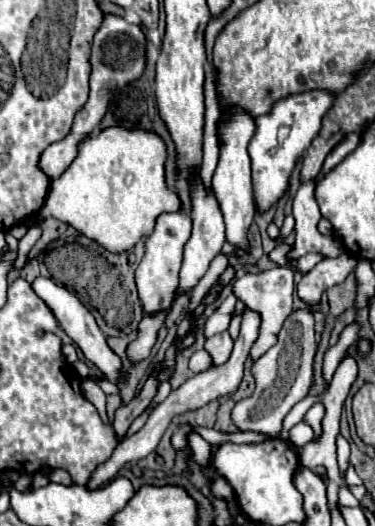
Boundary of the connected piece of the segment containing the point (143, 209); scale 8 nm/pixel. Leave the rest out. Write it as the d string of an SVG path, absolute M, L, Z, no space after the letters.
M119 124L103 128L79 144L75 160L51 182L39 214L73 226L111 254L129 252L139 240L149 238L161 214L181 210L179 194L165 182L165 162L167 144L157 132Z

